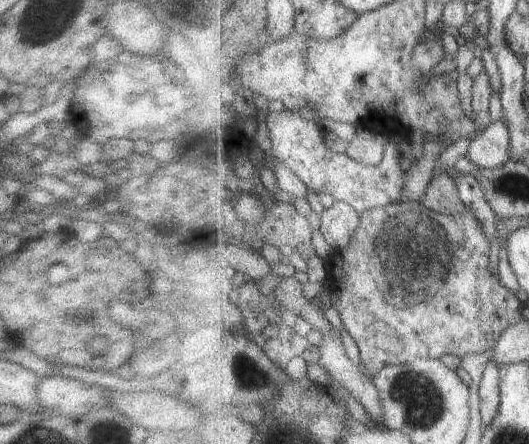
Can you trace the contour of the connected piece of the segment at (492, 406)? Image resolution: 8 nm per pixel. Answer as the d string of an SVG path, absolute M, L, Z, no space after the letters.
M488 362L486 372L482 376L481 386L478 390L480 399L480 420L481 428L488 428L492 420L498 414L498 408L501 402L500 392L500 370L496 362Z

